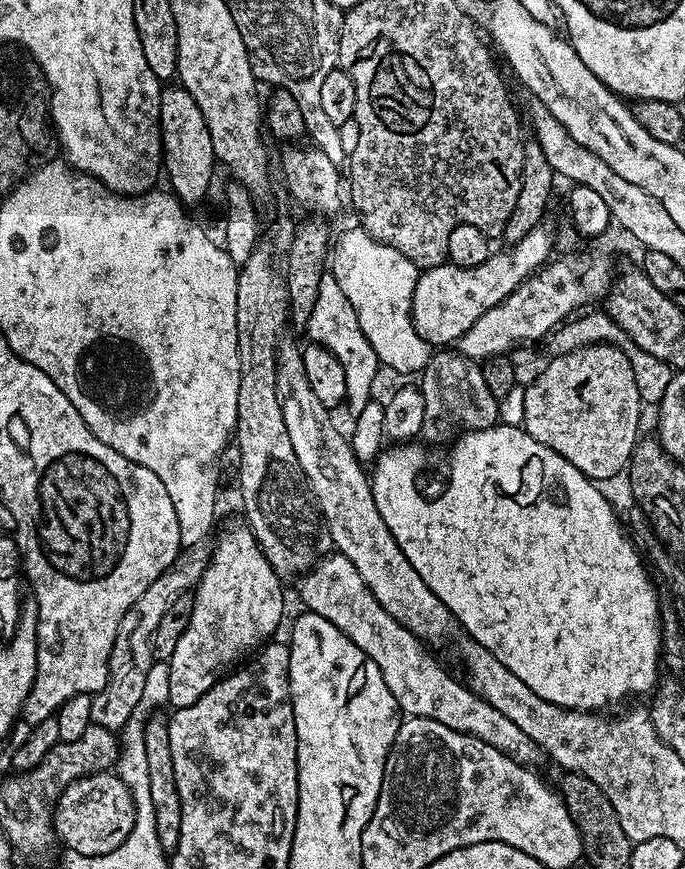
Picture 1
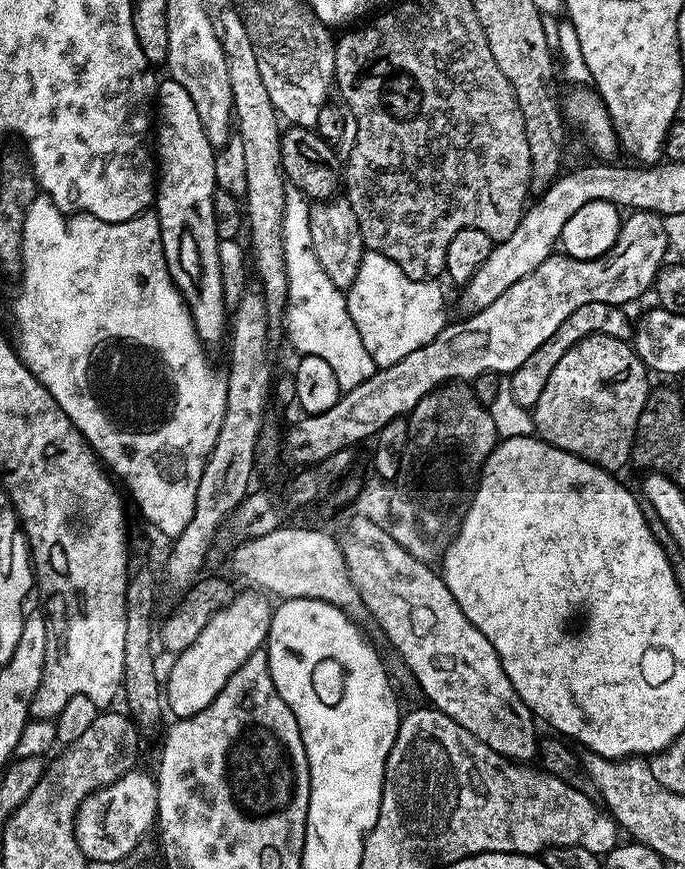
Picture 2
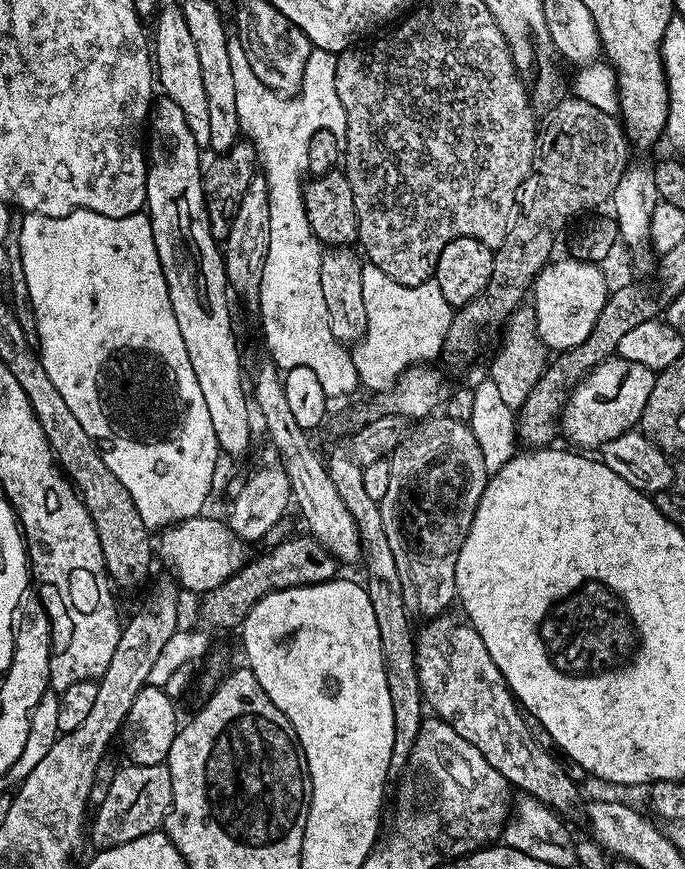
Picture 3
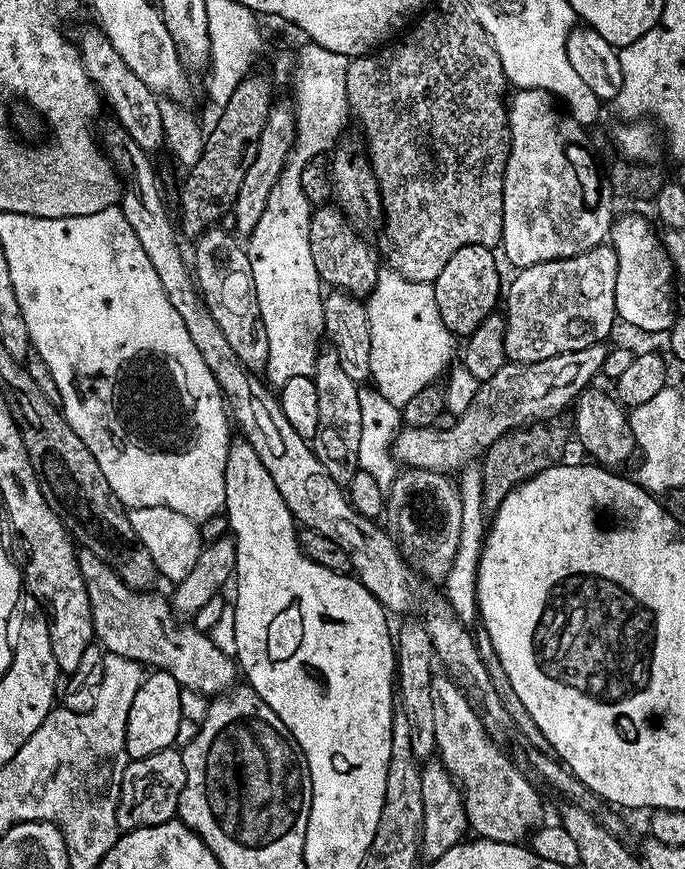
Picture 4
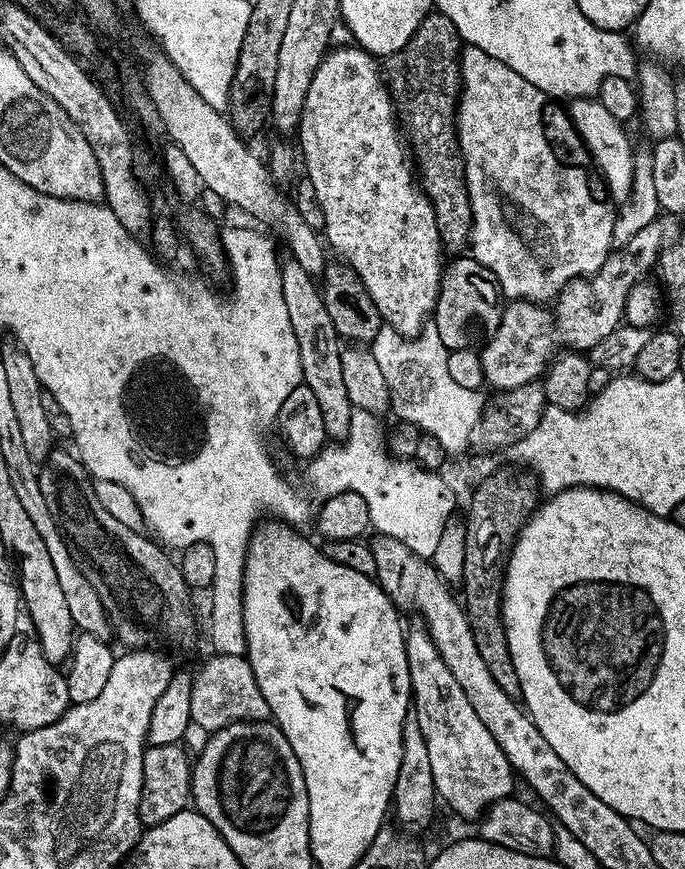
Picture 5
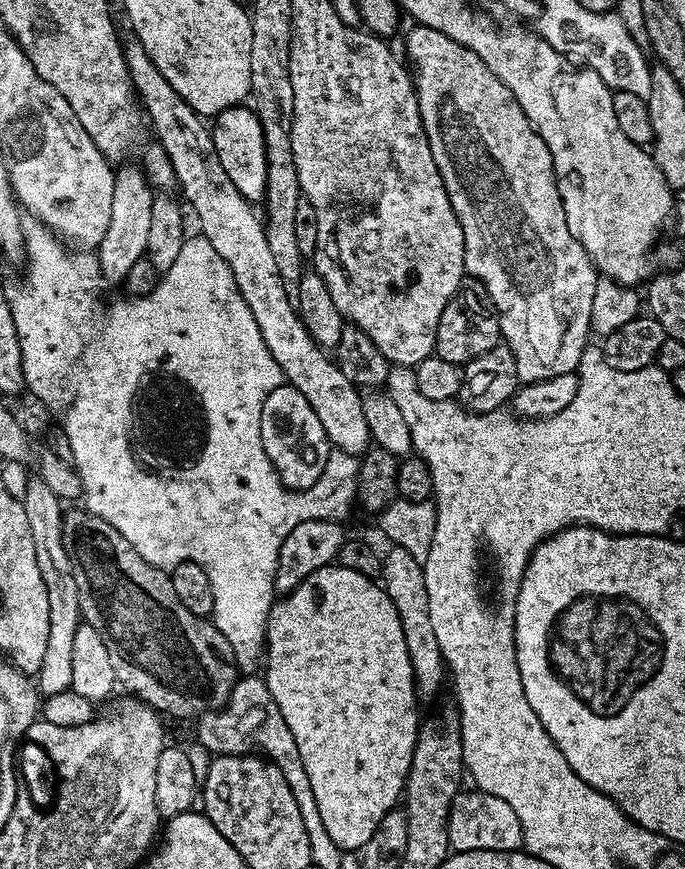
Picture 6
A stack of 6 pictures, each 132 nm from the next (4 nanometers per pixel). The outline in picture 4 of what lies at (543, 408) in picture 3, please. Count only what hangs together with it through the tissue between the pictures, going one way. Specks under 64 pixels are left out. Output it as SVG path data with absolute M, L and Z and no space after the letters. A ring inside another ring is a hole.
M564 418L541 420L539 423L527 424L516 428L498 438L490 446L480 460L483 502L485 509L494 512L505 500L506 494L522 481L528 481L537 476L542 470L561 463L565 459L568 440L571 441L572 432L570 424Z

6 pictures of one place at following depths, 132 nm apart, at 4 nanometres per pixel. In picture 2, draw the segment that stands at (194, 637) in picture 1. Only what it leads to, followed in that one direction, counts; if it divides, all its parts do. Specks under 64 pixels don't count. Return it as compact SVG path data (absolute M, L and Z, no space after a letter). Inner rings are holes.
M248 591L252 592L233 595L232 601L222 606L210 622L206 622L206 630L198 634L197 640L179 653L168 683L163 685L167 711L172 711L176 720L185 720L206 710L246 658L265 647L274 604L259 591Z

